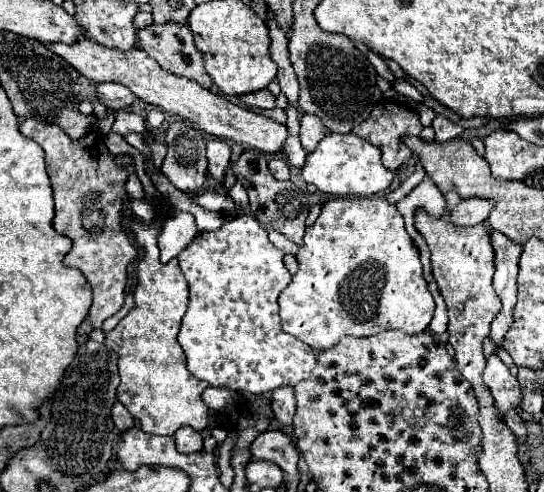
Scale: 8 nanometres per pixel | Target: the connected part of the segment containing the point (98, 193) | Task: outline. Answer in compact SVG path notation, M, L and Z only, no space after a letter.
M24 120L20 132L38 142L46 152L46 172L56 202L52 226L58 234L72 240L72 250L64 256L64 266L78 268L90 282L94 300L86 320L94 330L100 330L102 322L124 306L126 266L138 254L122 224L122 212L128 200L124 190L126 172L114 164L114 156L108 154L102 134L98 132L90 132L82 140L70 140L58 126L42 124L38 120Z

